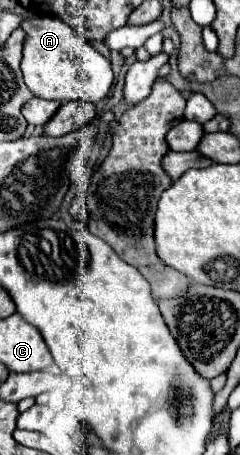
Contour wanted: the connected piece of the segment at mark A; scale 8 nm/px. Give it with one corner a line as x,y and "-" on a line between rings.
31,18
23,20
21,28
27,32
23,46
21,72
27,88
43,100
59,102
89,102
95,104
103,100
113,84
111,62
103,58
95,48
91,48
79,34
75,34
59,18

